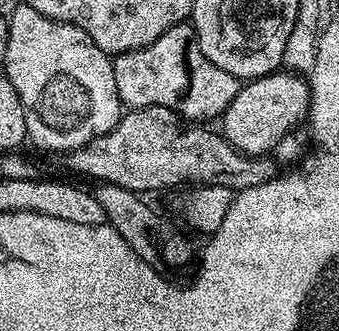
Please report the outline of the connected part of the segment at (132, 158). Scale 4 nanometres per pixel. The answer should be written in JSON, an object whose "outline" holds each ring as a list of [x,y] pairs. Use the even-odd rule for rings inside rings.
{"outline":[[[142,107],[139,109],[128,109],[123,112],[118,121],[118,125],[114,125],[114,129],[110,129],[110,133],[106,133],[102,137],[98,137],[94,141],[90,141],[86,145],[82,145],[78,149],[67,152],[63,156],[64,163],[72,171],[78,171],[82,175],[90,175],[96,178],[96,181],[103,183],[113,183],[118,185],[122,189],[130,189],[137,193],[148,193],[144,191],[164,191],[167,187],[176,187],[179,183],[188,183],[184,185],[203,185],[209,187],[210,185],[222,185],[226,189],[230,189],[233,193],[238,191],[245,191],[246,189],[253,187],[254,185],[262,185],[266,181],[276,178],[278,174],[278,168],[276,163],[272,160],[272,157],[261,157],[258,155],[242,155],[238,149],[234,149],[234,145],[230,145],[230,141],[226,141],[223,134],[219,130],[211,131],[211,126],[208,125],[185,125],[178,118],[175,111],[166,109],[165,107]]]}

